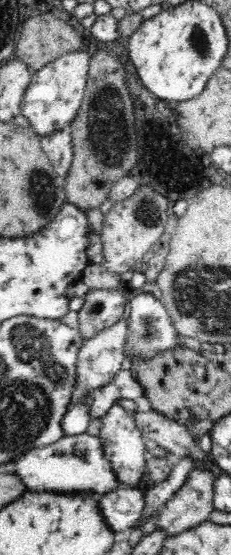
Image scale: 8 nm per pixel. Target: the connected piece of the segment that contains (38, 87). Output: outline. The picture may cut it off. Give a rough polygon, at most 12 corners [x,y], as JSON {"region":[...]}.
{"region":[[89,55],[33,72],[22,114],[37,135],[68,129],[86,91]]}

